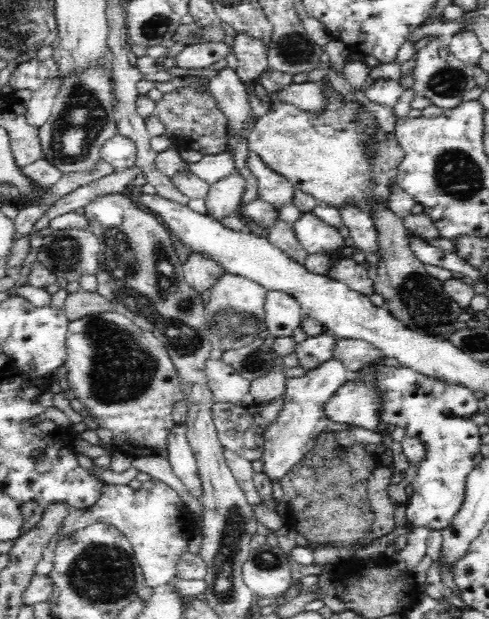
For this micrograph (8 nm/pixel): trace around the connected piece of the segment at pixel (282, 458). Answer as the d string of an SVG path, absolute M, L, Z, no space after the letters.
M332 357L326 362L322 362L320 366L313 368L312 370L306 371L306 374L300 377L288 377L285 382L285 398L284 406L276 420L274 420L264 431L265 444L262 455L263 470L262 472L268 476L271 482L277 482L280 485L280 480L294 465L300 462L300 459L314 446L316 446L317 436L324 431L342 431L348 428L354 427L349 424L342 424L340 422L334 422L326 416L324 405L332 395L351 377L351 372L346 370L346 367L337 358Z

